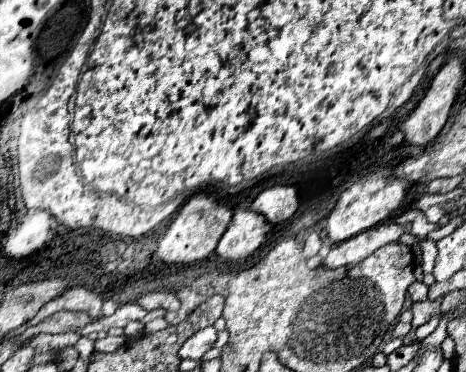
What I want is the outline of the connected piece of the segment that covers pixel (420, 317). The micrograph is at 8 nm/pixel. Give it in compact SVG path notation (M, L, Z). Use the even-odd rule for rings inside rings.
M434 299L434 301L418 301L418 303L412 303L412 313L414 313L414 319L412 319L412 327L420 327L422 323L426 323L430 317L434 315L440 315L440 301L442 299Z

